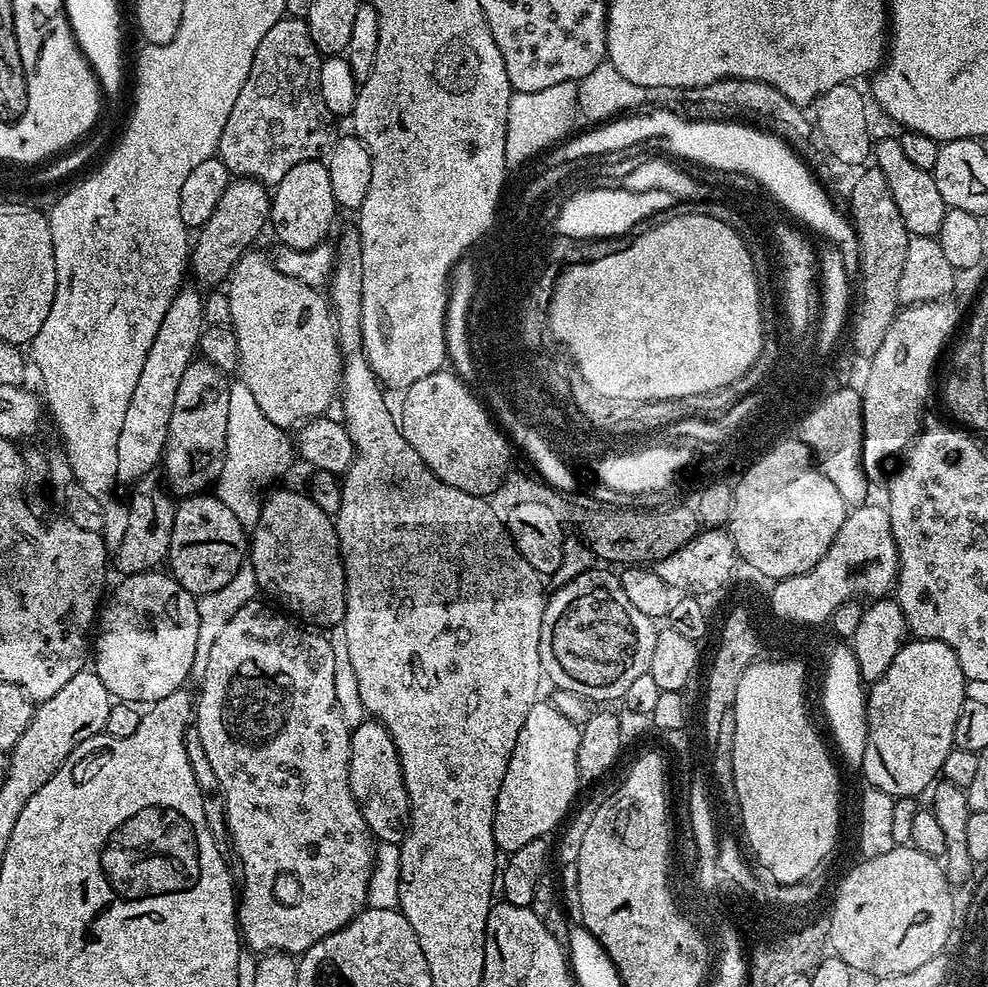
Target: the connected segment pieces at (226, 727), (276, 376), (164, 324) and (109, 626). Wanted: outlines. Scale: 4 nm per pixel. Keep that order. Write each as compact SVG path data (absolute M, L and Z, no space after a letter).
M254 599L234 618L222 626L218 638L214 638L214 646L210 646L210 654L202 665L204 677L200 680L200 697L194 700L194 725L201 735L206 757L214 768L220 783L219 793L224 797L225 814L227 816L227 839L232 840L232 848L240 859L240 868L244 871L242 880L242 902L236 906L236 923L240 925L243 943L253 953L287 952L303 954L314 942L329 936L342 926L346 926L355 916L359 916L368 904L368 883L374 867L374 837L368 830L360 808L356 804L354 794L350 790L350 746L352 733L348 721L340 713L338 698L334 694L334 666L338 663L338 652L332 649L325 633L311 627L299 628L295 619L287 620L280 612L260 604Z
M249 250L244 253L243 256L240 257L240 261L232 267L232 274L228 277L226 281L226 291L228 293L228 301L230 302L230 327L232 332L236 335L237 338L237 360L236 363L238 365L238 380L242 383L246 384L247 389L251 391L252 394L254 394L254 399L256 402L258 402L258 407L260 410L262 410L263 414L265 414L266 418L270 420L270 422L273 424L274 427L278 428L279 430L286 430L286 428L292 428L295 429L297 426L303 425L305 422L309 420L316 419L317 416L323 416L325 413L327 413L329 410L328 407L333 407L334 401L337 399L338 396L338 389L340 387L340 366L341 366L341 358L340 358L340 347L338 346L336 342L336 324L334 321L334 313L330 307L329 301L325 299L323 295L317 289L311 288L310 286L306 286L302 282L298 282L294 278L290 278L286 274L282 274L282 270L278 270L274 265L272 264L271 259L267 255L263 256L262 253L256 252L257 250Z
M187 284L183 285L158 323L160 324L152 344L149 350L147 347L137 371L134 394L131 395L122 430L116 439L114 474L119 483L135 483L144 475L149 475L155 469L155 464L157 467L161 461L179 379L182 378L186 366L193 363L199 338L206 327L201 293L198 294Z
M162 570L131 573L101 609L92 660L102 684L121 703L153 704L179 691L193 671L200 611L197 597Z

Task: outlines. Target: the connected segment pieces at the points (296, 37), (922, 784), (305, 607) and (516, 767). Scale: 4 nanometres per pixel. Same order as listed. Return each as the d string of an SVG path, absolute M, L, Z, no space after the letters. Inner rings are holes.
M285 15L270 30L266 30L258 50L254 50L254 62L242 90L238 90L238 99L226 126L222 126L222 138L218 149L218 158L227 166L229 173L236 178L256 180L265 186L275 186L298 166L307 160L323 161L331 152L338 139L337 121L331 110L322 102L320 93L320 65L322 57L310 38L308 21L304 18Z
M909 639L890 662L886 674L866 693L868 741L861 769L867 783L893 798L916 798L919 792L927 793L954 746L954 722L958 722L958 710L962 710L966 698L958 654L941 640Z
M284 488L281 492L272 492L268 496L268 501L260 504L260 517L257 522L250 528L250 563L254 574L256 575L257 585L261 589L264 588L272 596L281 596L294 611L297 617L305 616L307 623L312 626L319 626L321 629L329 630L335 626L343 625L344 622L344 560L340 557L340 543L336 537L336 526L333 517L326 515L322 510L318 510L318 506L314 506L314 502L303 491L291 492L290 489Z
M537 702L530 710L530 714L526 714L526 722L518 734L518 742L506 766L506 774L498 790L494 810L494 826L492 827L494 842L501 853L511 854L522 846L526 846L526 842L534 842L534 838L552 834L556 827L559 829L565 823L570 809L577 803L576 791L579 790L580 784L582 785L582 777L578 770L581 725L565 709L564 712L552 704Z

